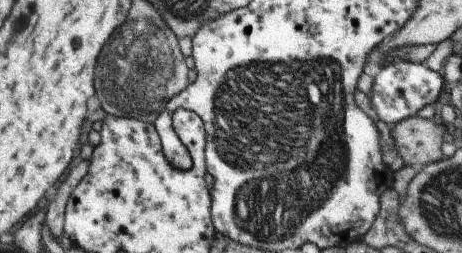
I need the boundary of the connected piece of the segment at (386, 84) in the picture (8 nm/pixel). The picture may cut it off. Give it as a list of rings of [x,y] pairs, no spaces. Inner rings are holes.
[[[396,60],[391,65],[383,66],[374,77],[370,101],[374,113],[390,127],[411,116],[426,105],[435,105],[445,79],[441,73],[425,66],[422,62],[408,62]]]

